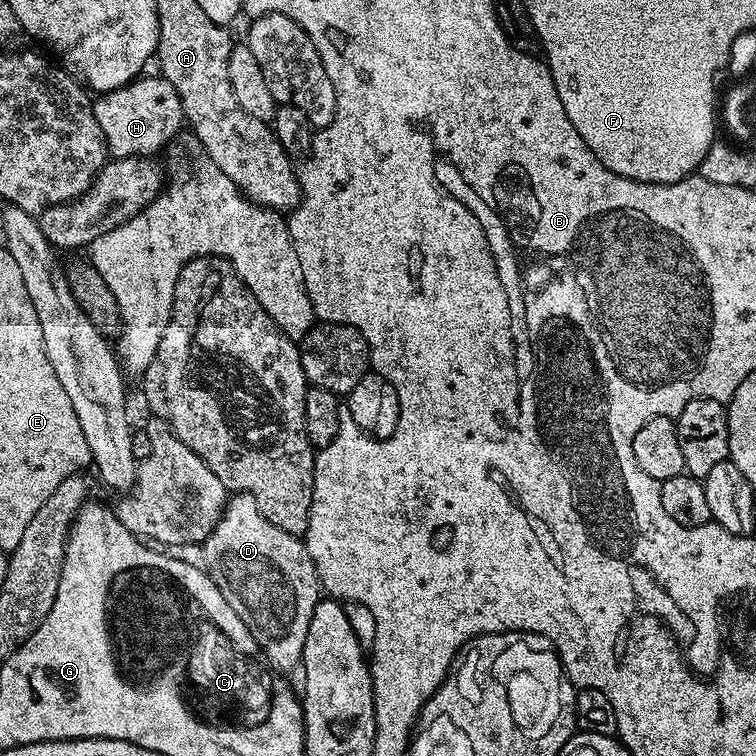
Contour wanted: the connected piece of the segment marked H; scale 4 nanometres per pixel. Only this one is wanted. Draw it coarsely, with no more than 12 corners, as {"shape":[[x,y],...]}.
{"shape":[[159,74],[101,92],[92,109],[109,153],[155,157],[185,127]]}

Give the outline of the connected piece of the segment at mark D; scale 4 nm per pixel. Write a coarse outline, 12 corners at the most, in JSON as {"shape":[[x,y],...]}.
{"shape":[[252,496],[202,567],[280,674],[299,669],[320,575]]}

